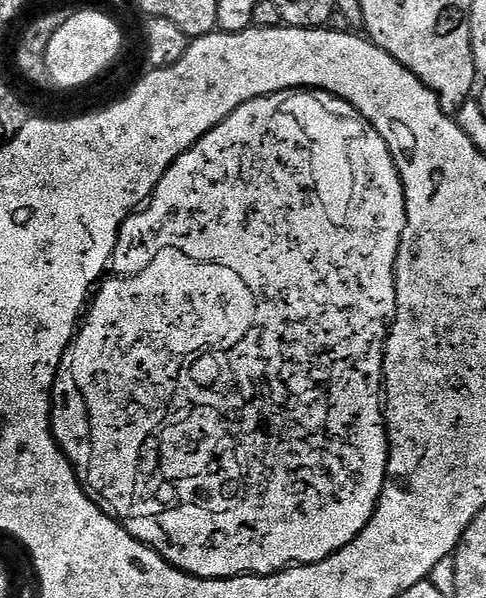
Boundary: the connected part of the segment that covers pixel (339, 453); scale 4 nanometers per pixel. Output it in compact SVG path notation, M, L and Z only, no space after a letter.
M295 88L284 92L273 92L271 96L258 96L255 100L242 104L213 130L205 132L188 151L171 162L170 169L160 178L160 182L154 188L154 195L150 197L145 207L135 211L122 223L122 229L118 232L118 244L114 248L112 267L93 297L98 308L94 308L94 316L90 316L90 328L86 328L82 344L78 344L78 360L74 366L74 373L88 376L90 388L94 388L94 382L98 382L98 392L106 390L112 392L114 394L112 400L116 402L116 412L118 408L120 414L124 412L124 424L120 424L120 442L116 442L120 454L114 452L108 454L108 466L94 466L94 484L98 484L98 488L102 488L102 492L106 492L111 501L114 500L113 506L109 508L118 508L118 512L126 516L126 529L141 544L155 548L166 562L190 576L199 576L202 580L227 580L229 576L270 576L274 572L299 564L319 564L332 553L348 546L365 530L368 522L374 517L378 500L382 497L382 490L388 483L390 433L388 420L384 415L386 338L390 335L392 321L398 315L396 290L396 278L400 267L398 251L402 248L402 232L404 236L407 228L406 195L390 148L384 142L384 138L380 138L378 131L350 103L332 95L331 92Z

